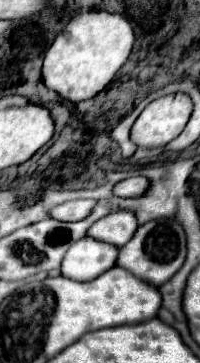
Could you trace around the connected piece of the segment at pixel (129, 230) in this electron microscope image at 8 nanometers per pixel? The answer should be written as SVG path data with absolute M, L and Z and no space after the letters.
M114 212L102 220L98 220L86 236L94 238L94 240L100 240L100 242L106 242L106 244L112 244L116 248L122 248L136 232L138 224L134 220L134 214L132 212Z

